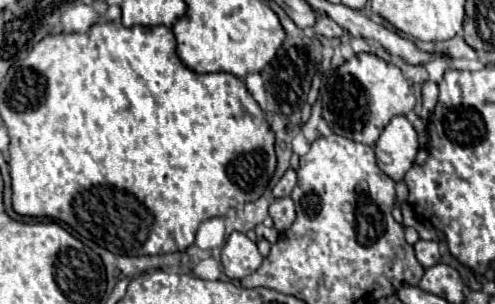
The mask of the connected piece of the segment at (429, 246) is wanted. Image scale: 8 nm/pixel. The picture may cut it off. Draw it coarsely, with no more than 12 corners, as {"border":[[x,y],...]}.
{"border":[[433,240],[415,242],[415,258],[423,268],[441,260],[439,244]]}

